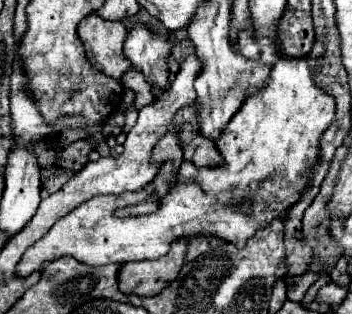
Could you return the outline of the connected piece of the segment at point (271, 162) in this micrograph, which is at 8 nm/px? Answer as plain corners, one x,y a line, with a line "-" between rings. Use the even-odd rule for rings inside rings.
280,56
280,60
278,60
278,62
276,62
276,64
272,66
272,70
270,70
270,76
268,76
268,82
266,82
266,84
264,84
264,86
262,86
262,88
260,88
258,92
254,92
254,94
250,94
250,96
248,96
248,98
244,100
244,104
240,106
240,110
238,110
238,112
236,112
236,114
232,116
232,120
230,120
230,122
228,122
228,126
224,128
224,132
222,132
222,138
220,138
220,140
216,142
216,146
218,146
218,150
222,152
222,158
224,158
224,166
222,166
222,168
196,168
194,164
190,164
190,162
186,162
186,160
184,160
184,162
182,162
182,166
180,166
180,170
178,170
178,176
174,176
174,178
172,178
172,174
170,174
170,166
166,164
166,166
164,166
164,174
162,174
162,170
160,170
160,172
158,172
158,176
156,176
156,178
152,180
152,184
148,184
148,186
146,186
146,188
144,188
142,192
134,192
134,194
132,194
132,192
128,192
128,194
122,194
122,196
98,196
98,198
94,198
94,200
88,200
86,204
82,204
82,206
78,206
78,208
76,208
74,212
70,212
70,214
66,214
64,218
60,218
60,220
58,220
58,222
56,222
56,224
54,224
54,226
50,228
50,232
48,232
48,234
46,234
46,236
44,236
42,240
38,240
38,244
34,244
34,246
32,246
32,248
30,248
30,250
28,250
28,252
26,252
24,256
22,256
22,260
20,260
20,264
18,264
18,276
28,276
28,274
32,274
34,270
42,270
42,268
44,268
44,262
52,262
52,260
56,260
56,258
60,258
60,256
74,256
76,260
80,260
80,262
84,262
84,264
90,264
90,266
102,266
102,264
114,264
114,262
118,262
118,264
122,264
122,262
134,262
134,260
154,260
154,258
160,258
160,256
164,256
164,254
166,254
166,252
170,250
170,242
172,242
172,240
176,240
176,238
190,238
190,236
196,236
196,234
206,234
206,232
210,232
210,234
214,234
214,236
220,236
220,238
224,238
224,240
228,240
228,242
232,242
232,244
236,244
238,248
242,248
242,246
246,244
246,240
248,240
248,236
252,236
252,234
254,234
254,232
256,232
256,230
258,230
260,226
266,226
266,224
268,224
270,220
272,220
272,216
274,216
274,214
282,218
282,216
284,216
284,212
286,212
286,208
288,208
290,204
294,204
294,202
298,200
298,196
300,196
300,192
302,192
302,190
306,188
306,184
308,184
308,178
306,178
306,176
308,176
308,174
306,174
308,170
306,170
306,168
312,168
312,166
314,166
314,164
318,162
318,140
320,140
320,136
322,136
322,132
324,132
324,130
326,130
326,128
328,128
328,126
330,126
330,124
334,122
334,104
336,104
336,100
334,100
334,96
330,96
330,94
328,94
326,90
322,90
322,88
320,88
320,86
316,84
316,80
314,80
314,70
310,68
310,62
312,62
312,60
310,60
310,56
302,56
302,58
288,58
288,56
-
272,178
278,178
278,180
280,180
280,184
262,184
262,182
266,182
266,180
272,180
-
152,188
156,188
156,190
158,190
158,196
162,196
162,194
164,194
164,196
160,198
160,200
162,200
162,204
160,204
160,208
158,208
158,212
154,212
154,214
146,214
146,216
134,216
134,218
116,218
116,216
112,214
112,212
114,212
116,208
122,208
122,206
128,206
128,204
136,204
138,200
144,200
144,196
146,196
146,194
148,194
148,192
150,192
-
246,198
250,198
250,200
252,200
252,206
254,206
254,212
252,212
252,216
244,216
242,212
238,212
238,210
234,210
234,208
230,208
230,206
232,206
234,202
240,202
240,200
246,200

